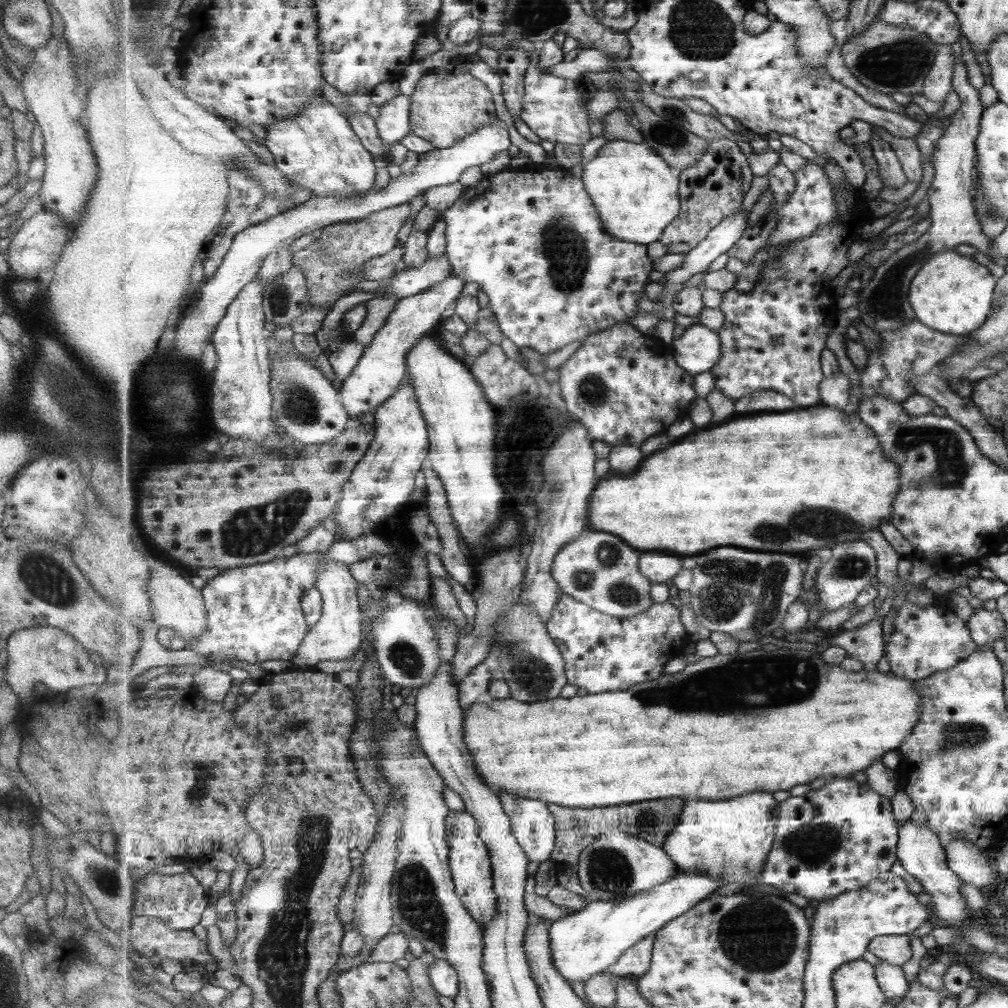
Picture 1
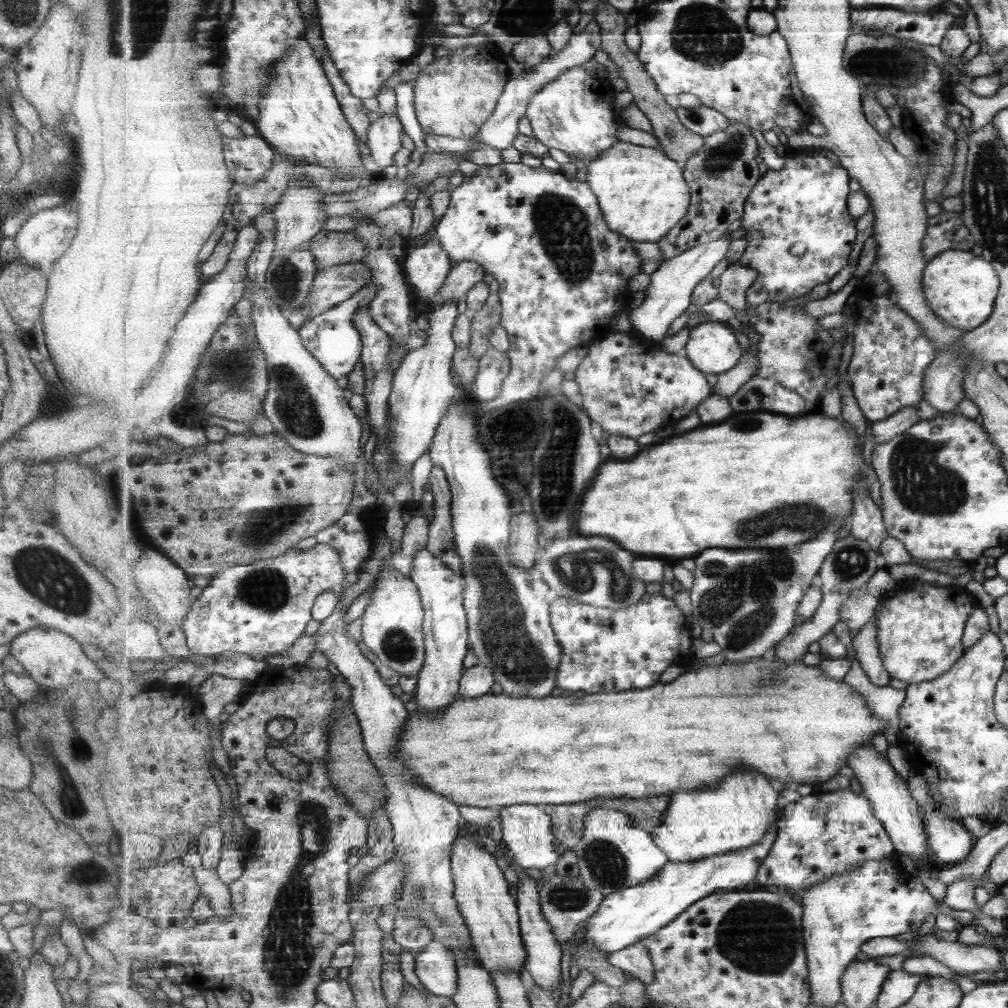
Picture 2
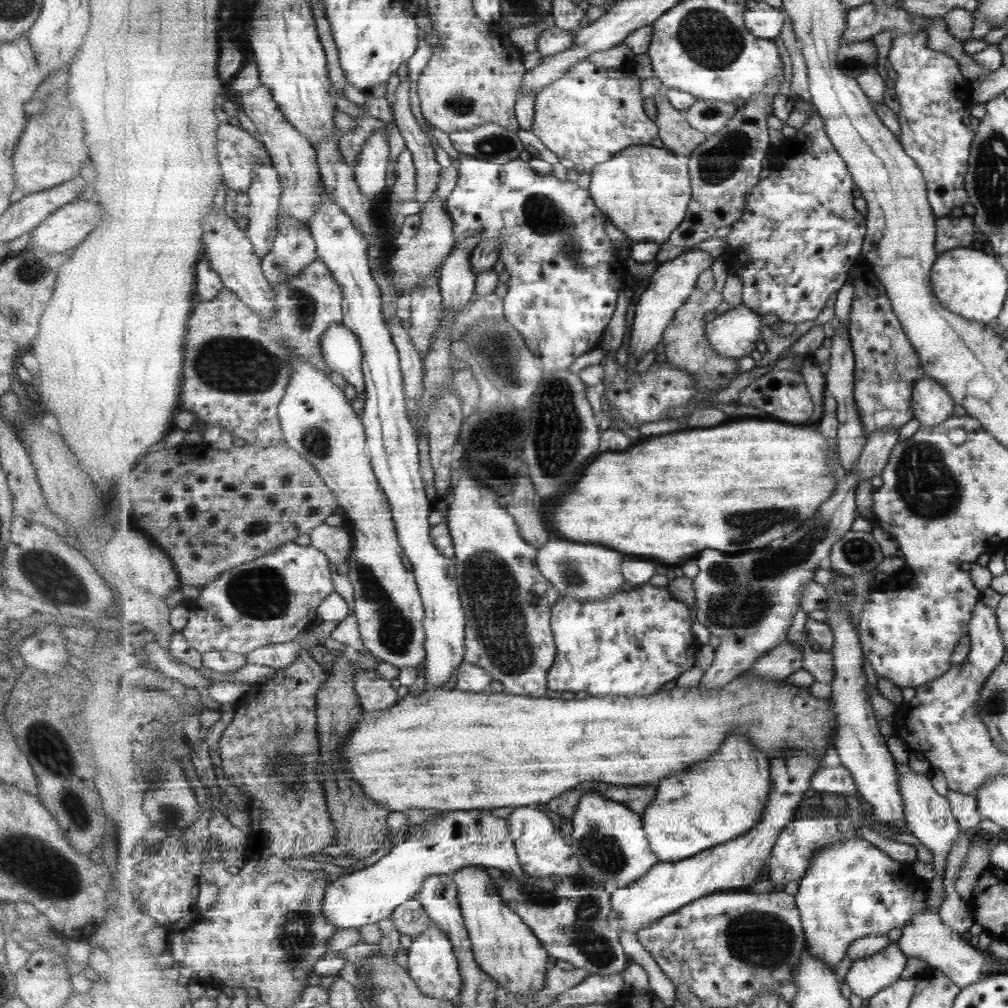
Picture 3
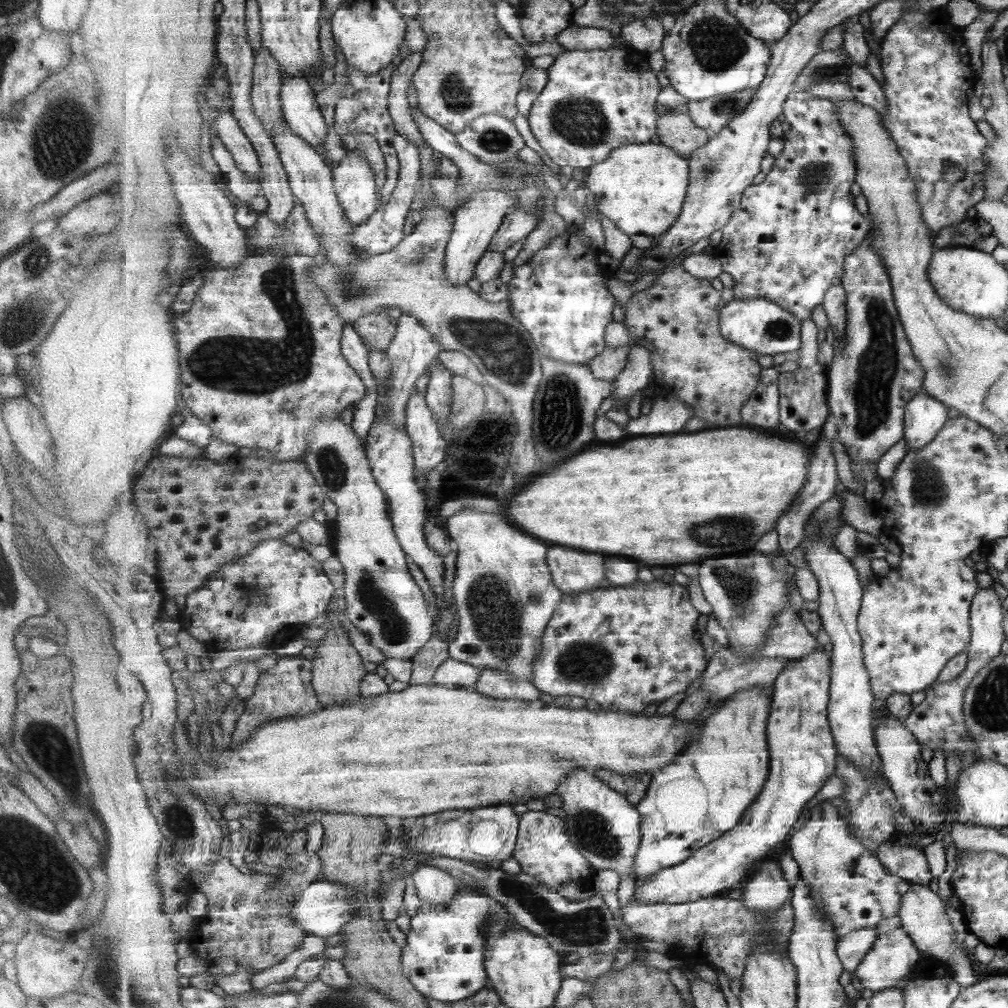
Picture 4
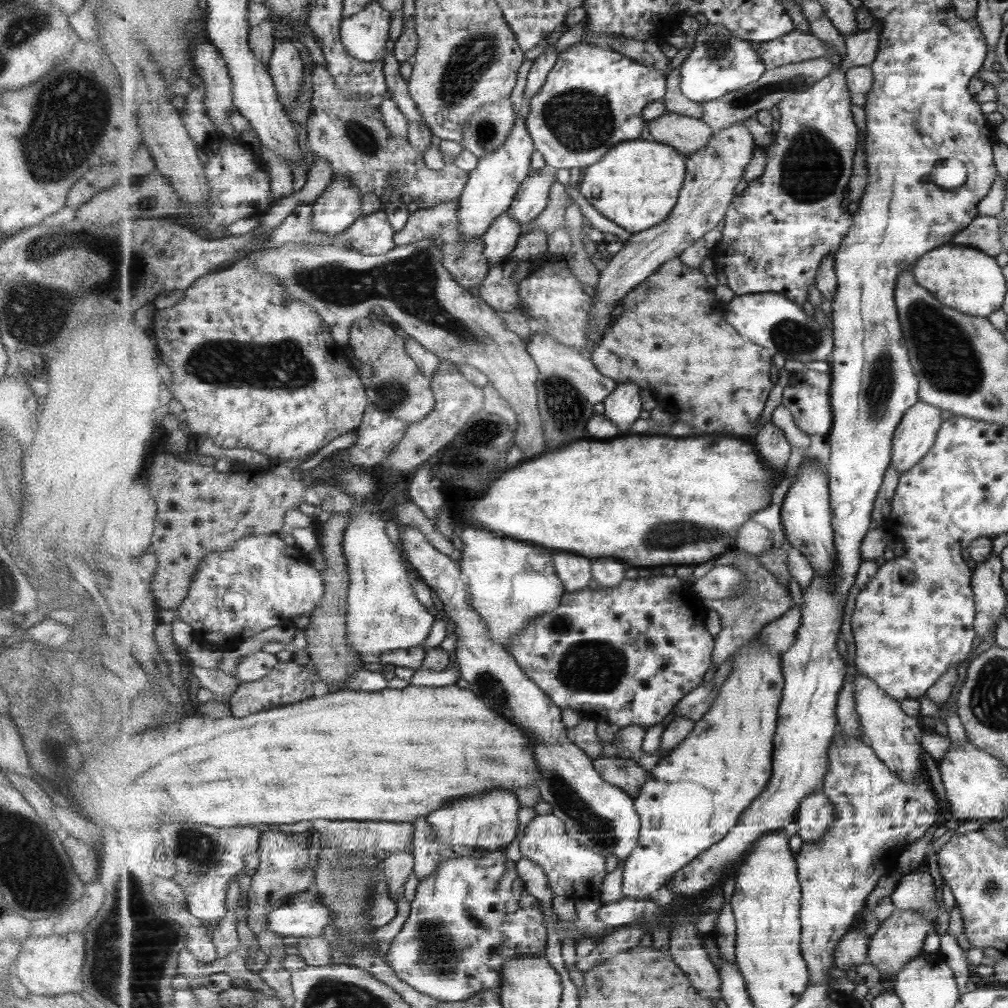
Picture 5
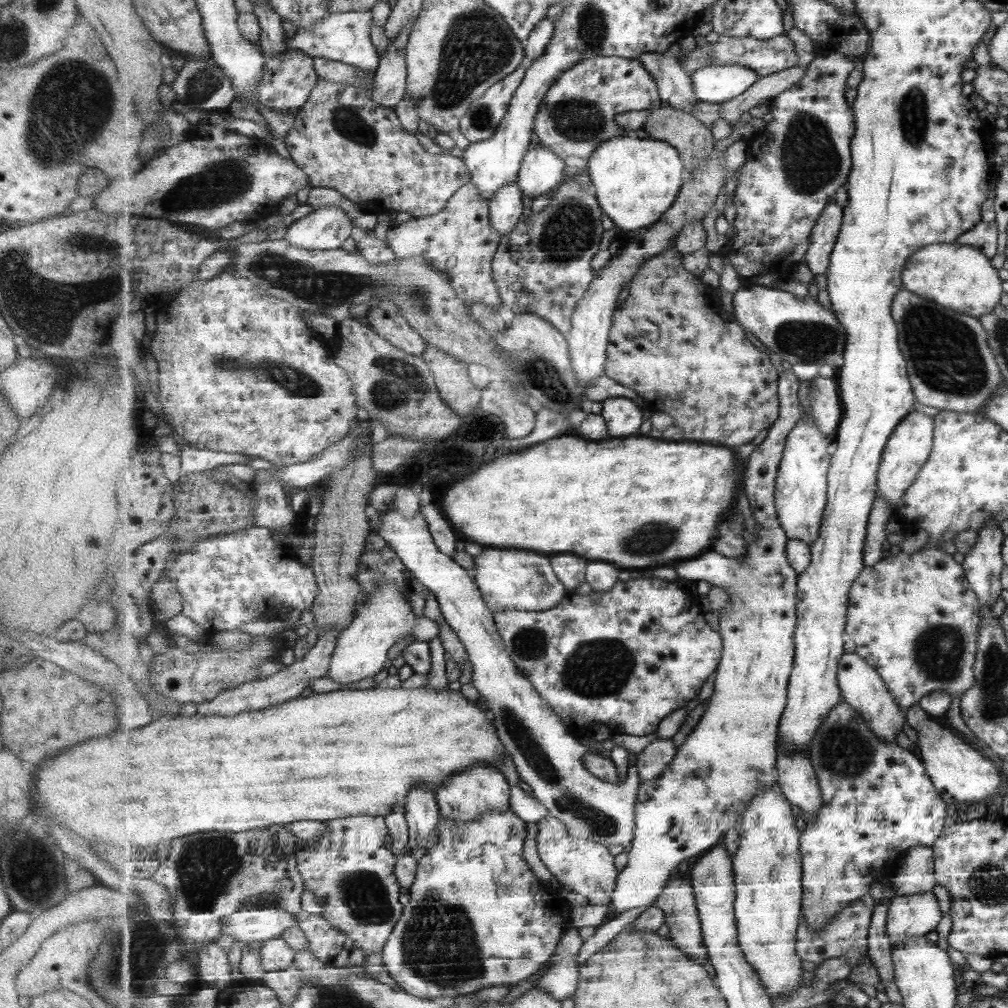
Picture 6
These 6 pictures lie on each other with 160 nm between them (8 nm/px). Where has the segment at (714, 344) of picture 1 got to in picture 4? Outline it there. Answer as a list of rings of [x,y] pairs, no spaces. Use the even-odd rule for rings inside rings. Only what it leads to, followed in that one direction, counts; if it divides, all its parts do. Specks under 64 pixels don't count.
[[[734,298],[720,310],[720,331],[725,340],[762,354],[799,352],[801,346],[801,319],[788,309],[766,298],[737,300]]]

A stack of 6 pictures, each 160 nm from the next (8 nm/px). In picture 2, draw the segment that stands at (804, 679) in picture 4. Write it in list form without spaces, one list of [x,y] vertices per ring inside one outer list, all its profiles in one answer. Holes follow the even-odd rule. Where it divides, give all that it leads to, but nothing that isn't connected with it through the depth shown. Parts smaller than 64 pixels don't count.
[[[774,824],[760,843],[749,848],[689,863],[669,861],[657,876],[647,882],[607,895],[599,905],[598,912],[586,922],[582,940],[589,942],[597,951],[611,955],[653,937],[693,904],[716,891],[737,891],[739,886],[751,884],[758,878],[760,866],[776,843],[777,833],[778,826]]]

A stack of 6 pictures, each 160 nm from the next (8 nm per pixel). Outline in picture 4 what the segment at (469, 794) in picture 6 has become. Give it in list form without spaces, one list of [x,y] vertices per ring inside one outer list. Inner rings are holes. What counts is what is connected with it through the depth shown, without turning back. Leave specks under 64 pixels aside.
[[[489,805],[420,816],[408,830],[408,845],[416,854],[446,856],[463,862],[495,862],[514,856],[520,830],[520,816],[513,805]]]

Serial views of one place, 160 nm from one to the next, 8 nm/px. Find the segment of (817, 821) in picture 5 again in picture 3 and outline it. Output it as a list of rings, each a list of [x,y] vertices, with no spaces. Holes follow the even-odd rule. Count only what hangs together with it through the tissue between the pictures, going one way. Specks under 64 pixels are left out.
[[[854,836],[849,840],[840,840],[824,846],[810,862],[810,869],[805,878],[800,880],[796,895],[809,953],[813,953],[813,957],[825,960],[825,965],[829,965],[833,973],[837,972],[837,966],[848,956],[852,942],[872,935],[887,936],[893,928],[902,930],[914,916],[921,914],[925,908],[924,891],[924,884],[909,872],[907,864],[893,860],[868,840]]]

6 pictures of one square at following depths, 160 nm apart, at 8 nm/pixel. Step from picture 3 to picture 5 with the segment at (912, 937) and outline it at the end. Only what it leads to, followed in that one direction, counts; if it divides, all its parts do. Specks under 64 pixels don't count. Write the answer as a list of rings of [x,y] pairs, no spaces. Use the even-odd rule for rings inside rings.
[[[926,869],[916,870],[914,873],[901,874],[899,882],[890,898],[897,909],[912,910],[913,912],[920,912],[921,914],[928,914],[932,916],[932,922],[936,918],[936,889],[933,885],[933,878]]]

